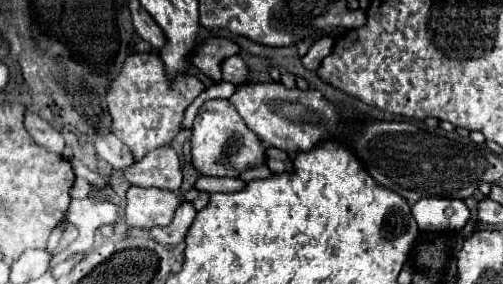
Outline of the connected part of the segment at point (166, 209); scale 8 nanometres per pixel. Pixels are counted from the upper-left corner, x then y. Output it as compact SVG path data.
M131 186L127 190L125 222L133 228L155 228L167 226L179 206L179 194L159 188Z

